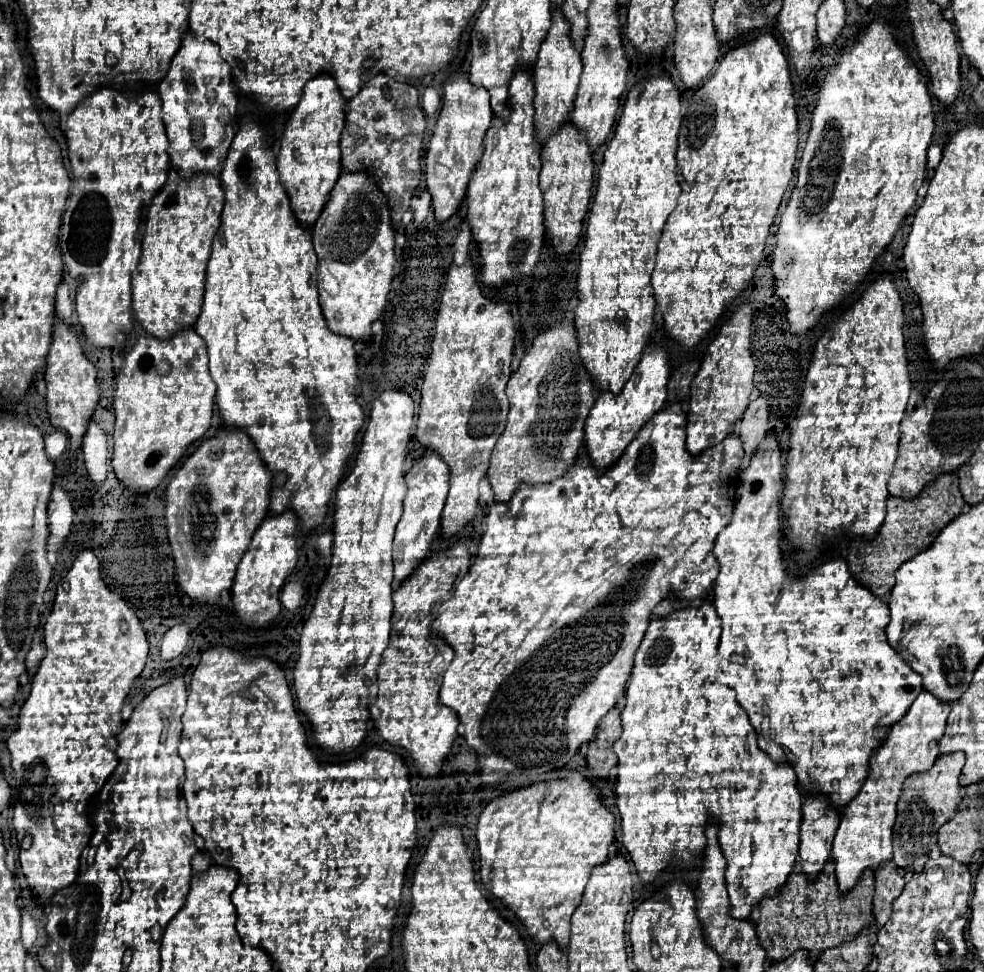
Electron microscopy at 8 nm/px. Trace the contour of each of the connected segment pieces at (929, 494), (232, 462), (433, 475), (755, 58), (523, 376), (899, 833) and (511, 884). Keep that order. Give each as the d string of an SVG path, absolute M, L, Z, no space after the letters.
M948 473L948 475L940 475L940 479L936 479L934 483L930 483L922 495L918 495L918 499L906 501L906 499L894 499L888 497L888 513L886 513L886 521L880 529L880 533L866 543L864 539L852 539L848 543L848 551L846 551L846 563L848 569L852 573L852 577L866 589L870 589L876 597L886 599L894 587L894 573L898 571L898 567L906 561L910 561L916 553L928 549L938 533L950 523L954 521L954 517L958 517L958 513L962 515L964 511L964 499L958 491L958 475L956 473Z
M222 427L214 439L204 441L176 471L166 489L166 525L174 555L175 580L182 594L194 601L214 605L220 601L222 591L230 591L236 567L248 549L254 531L266 517L270 481L270 469L266 469L258 451L254 451L254 443L248 439L246 431L226 427Z
M434 451L424 453L418 461L412 463L410 471L406 473L406 497L404 497L404 513L402 519L396 527L396 537L394 537L394 583L392 589L398 589L410 575L412 571L426 559L430 543L440 531L440 517L442 509L446 503L448 495L448 479L450 479L450 469L446 469L446 463L442 457L438 457Z
M764 33L726 53L712 77L690 95L682 119L676 151L682 193L678 197L678 207L672 211L662 231L650 285L656 307L664 319L666 335L684 351L690 351L708 337L726 307L750 287L754 271L764 259L762 251L770 235L770 225L794 177L796 149L798 119L788 61L776 37Z
M562 321L560 325L544 331L538 335L532 343L532 347L526 351L520 369L512 373L508 387L508 401L510 401L510 413L504 433L500 435L492 457L490 457L490 469L488 479L494 491L494 501L508 503L512 495L516 493L518 485L542 485L552 483L554 479L562 477L576 461L578 449L584 443L584 423L586 417L596 401L596 387L590 381L588 373L584 371L584 365L578 357L578 343L576 343L576 329L570 321Z
M952 753L938 757L928 773L918 773L906 779L902 797L898 801L898 817L894 825L894 865L906 871L920 873L938 841L938 829L948 823L962 801L962 789L958 777L962 773L964 757L962 753Z
M572 771L568 779L538 783L528 789L506 793L488 803L482 811L476 839L482 885L524 923L528 937L536 939L540 945L558 941L558 947L566 951L570 941L570 917L582 901L592 869L606 863L614 841L614 815L602 805L602 797L596 787L578 771Z

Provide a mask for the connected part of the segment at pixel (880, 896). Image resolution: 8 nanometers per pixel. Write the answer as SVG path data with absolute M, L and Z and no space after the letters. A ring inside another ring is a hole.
M886 863L876 873L876 893L874 893L874 917L882 927L892 915L892 901L902 893L906 885L906 873L896 873L892 863Z

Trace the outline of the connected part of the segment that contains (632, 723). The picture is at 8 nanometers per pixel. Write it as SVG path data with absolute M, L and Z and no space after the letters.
M668 599L666 603L660 603L654 609L654 621L650 621L646 637L634 657L634 669L632 677L626 689L626 705L622 709L622 737L614 743L614 753L618 757L618 779L616 779L616 807L620 811L620 827L622 827L622 847L628 851L630 861L634 863L640 879L644 885L652 883L672 861L680 861L684 869L690 869L698 857L704 857L706 849L706 837L704 827L710 825L710 819L720 825L718 829L718 843L722 849L722 855L726 857L726 889L730 895L730 917L734 919L750 919L752 907L758 905L766 897L774 897L782 891L782 887L788 881L788 875L794 871L796 859L798 859L798 843L800 843L800 819L802 819L802 791L798 787L796 775L790 769L790 765L776 765L758 749L754 727L750 725L746 711L738 705L734 699L734 691L724 685L724 673L720 667L718 657L718 645L722 637L722 619L716 615L714 605L710 601L704 601L702 607L686 607L686 609L674 609L674 599Z

